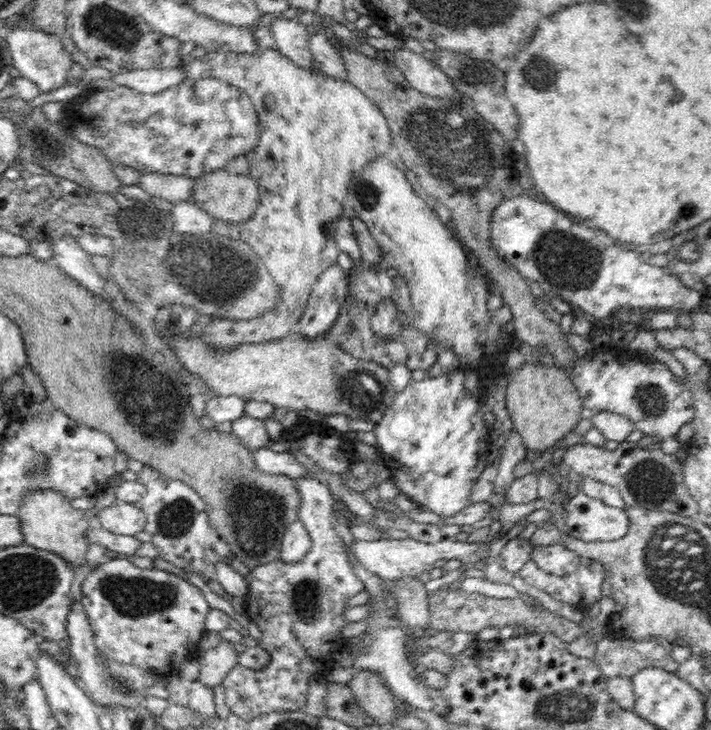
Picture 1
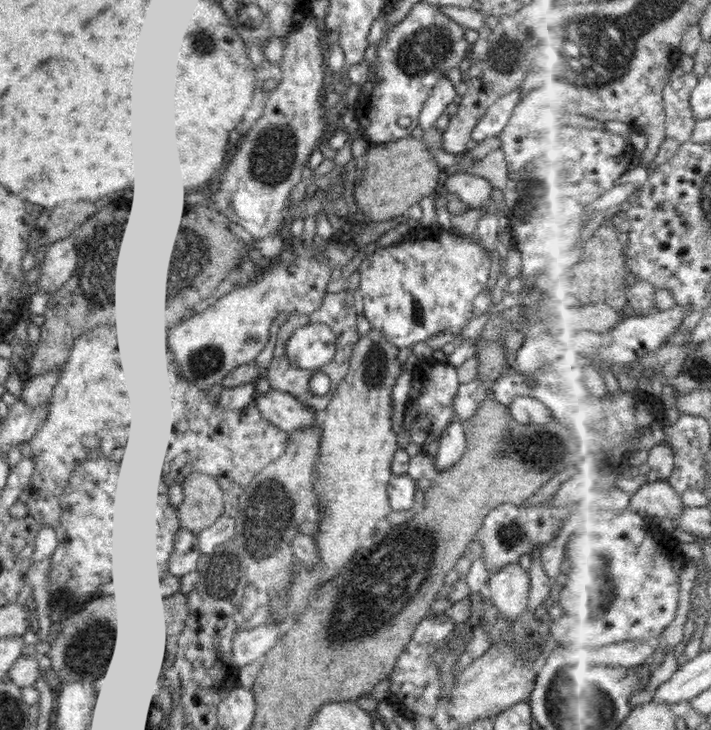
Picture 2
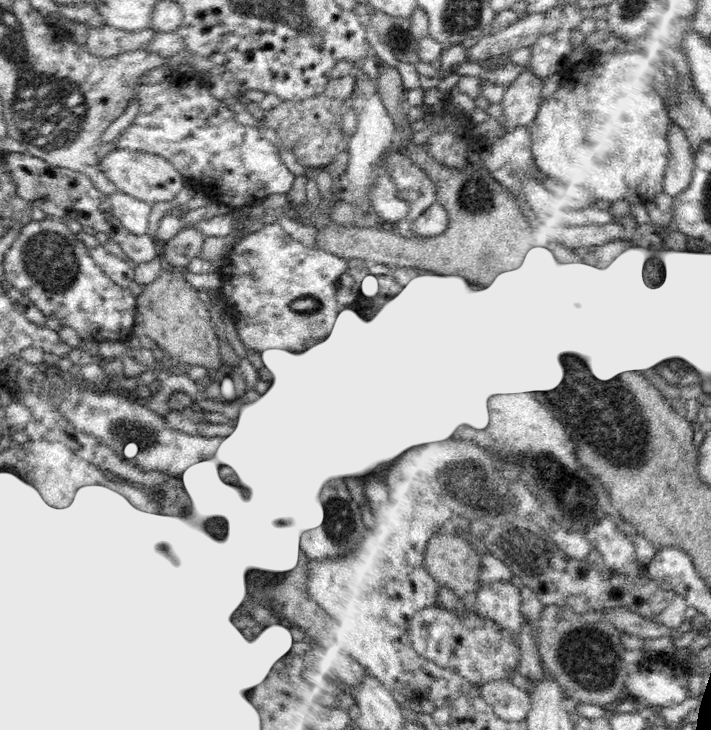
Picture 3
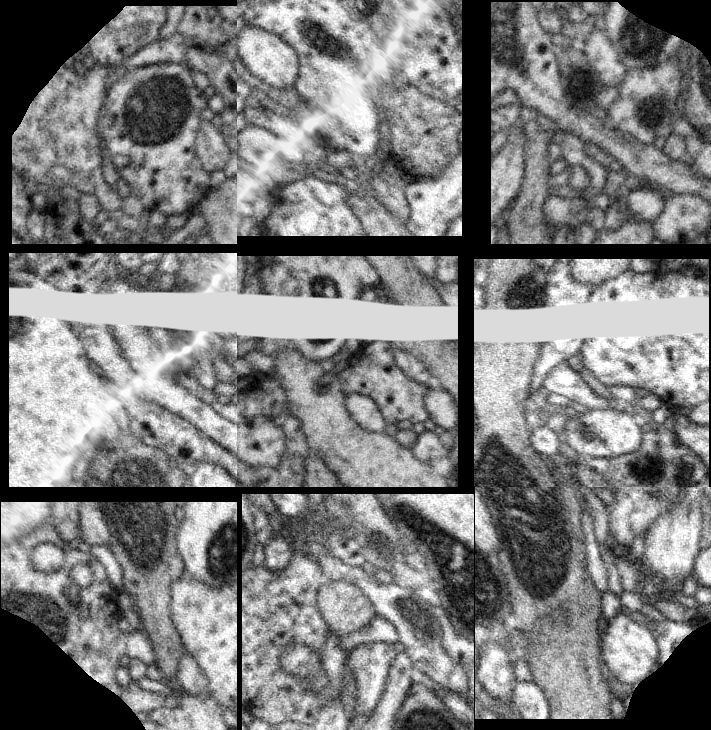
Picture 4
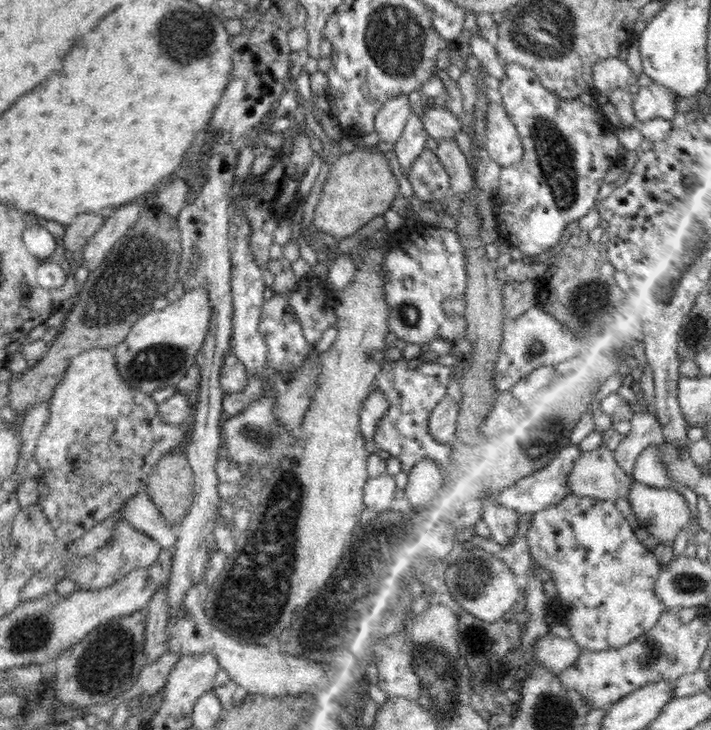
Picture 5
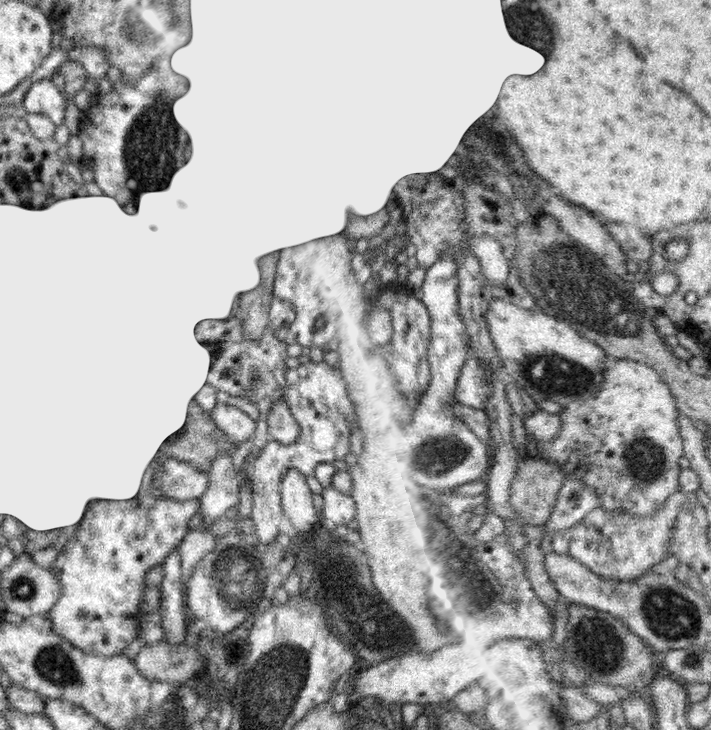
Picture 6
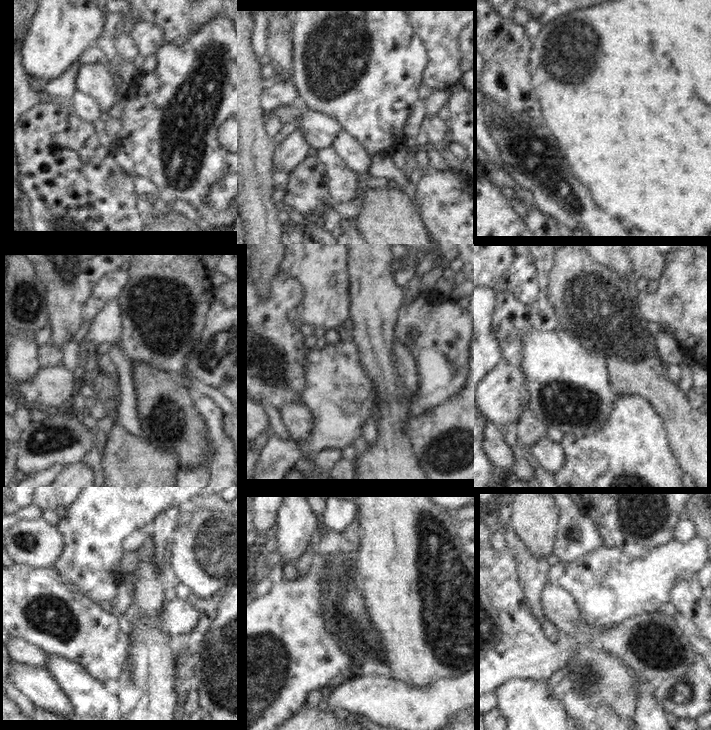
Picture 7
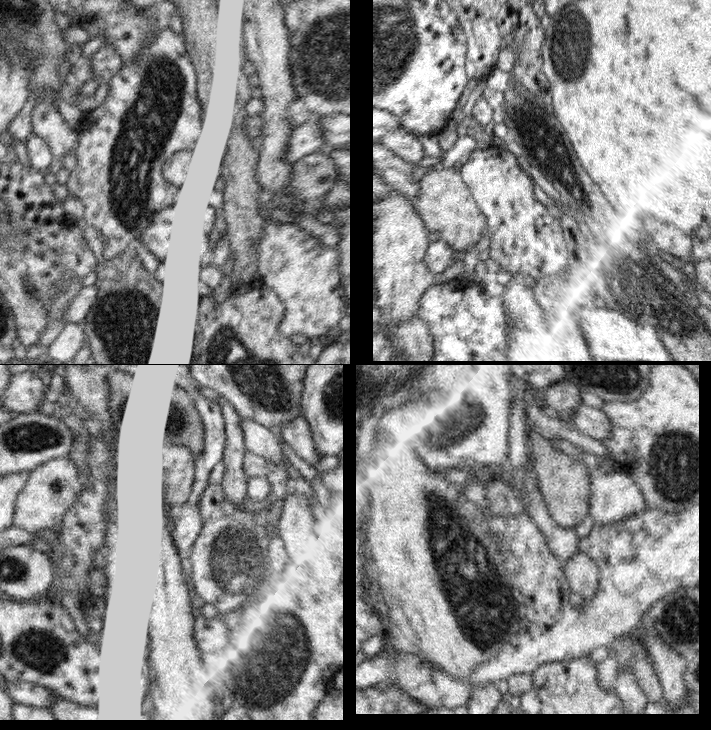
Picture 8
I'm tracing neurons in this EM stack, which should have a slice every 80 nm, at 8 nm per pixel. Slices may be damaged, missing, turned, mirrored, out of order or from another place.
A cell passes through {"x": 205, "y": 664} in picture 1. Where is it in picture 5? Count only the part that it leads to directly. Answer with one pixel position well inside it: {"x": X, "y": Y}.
{"x": 594, "y": 476}

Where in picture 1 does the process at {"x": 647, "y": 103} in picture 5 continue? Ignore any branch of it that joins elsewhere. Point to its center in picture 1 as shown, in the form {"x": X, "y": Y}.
{"x": 669, "y": 703}

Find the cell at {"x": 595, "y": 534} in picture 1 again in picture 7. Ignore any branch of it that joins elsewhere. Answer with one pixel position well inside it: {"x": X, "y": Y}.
{"x": 234, "y": 135}

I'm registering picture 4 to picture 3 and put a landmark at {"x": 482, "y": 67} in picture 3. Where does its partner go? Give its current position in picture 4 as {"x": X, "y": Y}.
{"x": 634, "y": 179}

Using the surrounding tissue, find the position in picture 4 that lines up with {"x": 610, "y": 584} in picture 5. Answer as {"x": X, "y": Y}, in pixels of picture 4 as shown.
{"x": 677, "y": 352}

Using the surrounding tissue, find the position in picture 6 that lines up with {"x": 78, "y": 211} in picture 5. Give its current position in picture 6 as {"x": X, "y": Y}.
{"x": 630, "y": 218}

